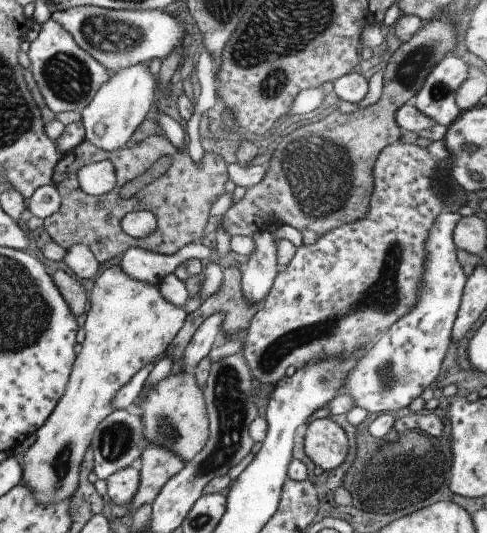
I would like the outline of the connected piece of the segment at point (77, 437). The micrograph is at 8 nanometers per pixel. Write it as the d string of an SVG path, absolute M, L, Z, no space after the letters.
M119 265L102 268L90 297L83 348L75 358L65 393L22 459L23 484L39 504L58 504L75 495L80 466L94 432L116 410L111 400L139 370L167 351L188 316L182 307L169 304L158 286L129 278Z

